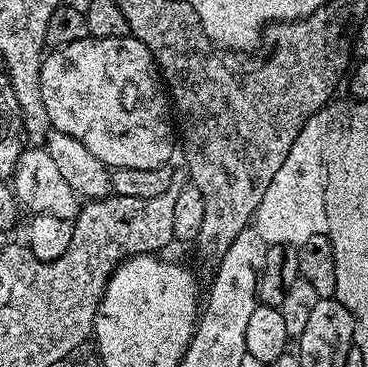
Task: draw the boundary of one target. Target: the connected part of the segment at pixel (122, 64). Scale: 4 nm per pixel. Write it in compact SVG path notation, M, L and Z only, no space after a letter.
M125 34L116 39L88 37L73 41L73 45L44 54L41 81L44 85L41 97L52 128L69 137L77 137L77 141L81 141L81 145L85 145L85 149L109 169L157 169L172 162L171 154L177 151L176 136L175 139L171 136L173 107L155 59L140 39Z

